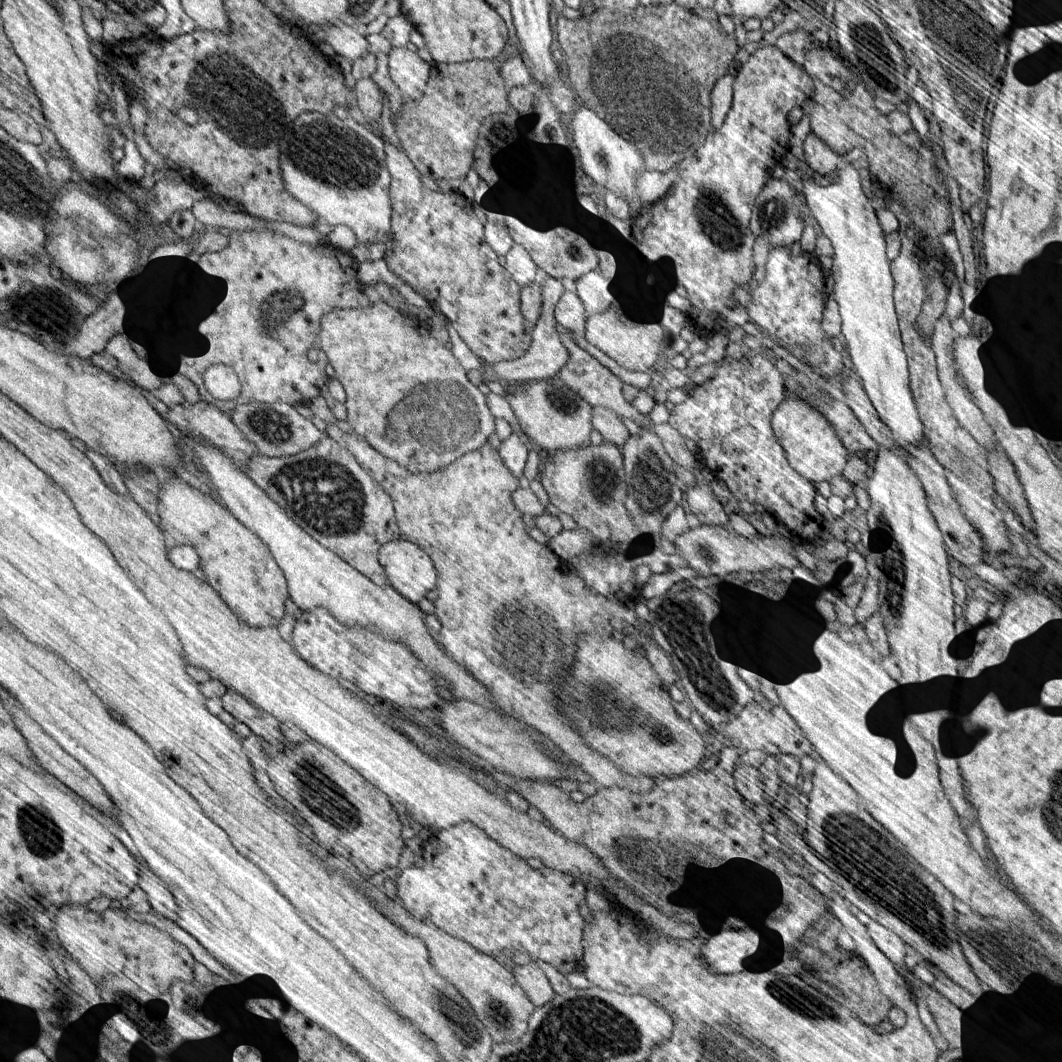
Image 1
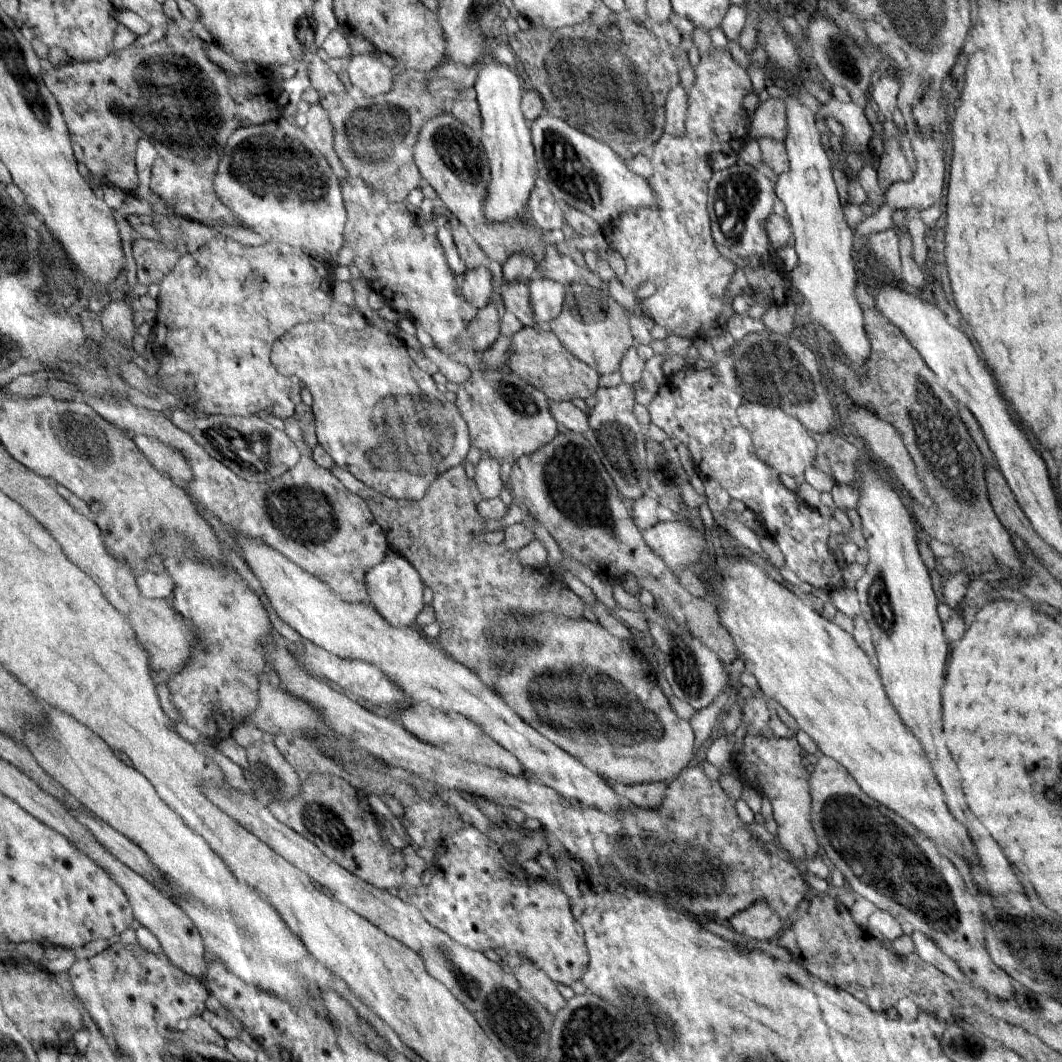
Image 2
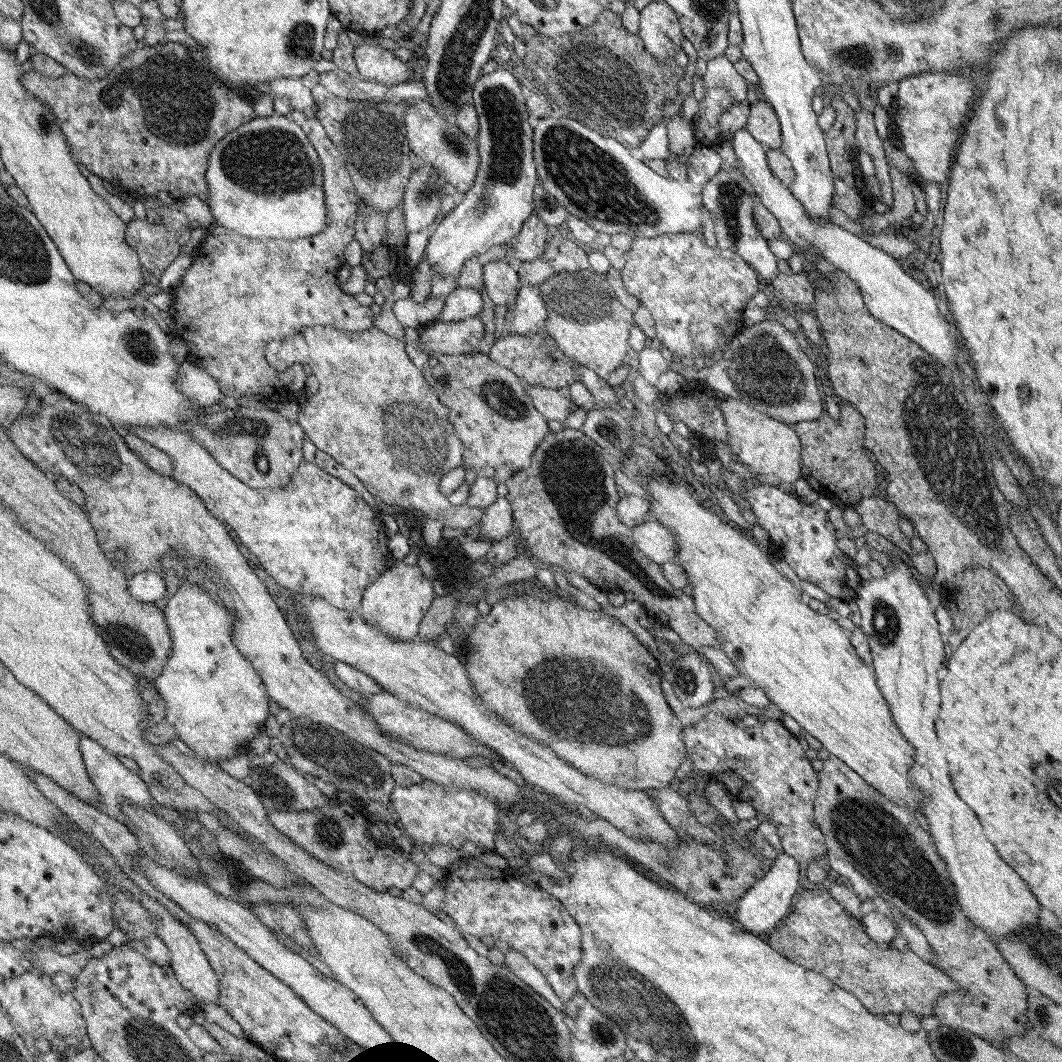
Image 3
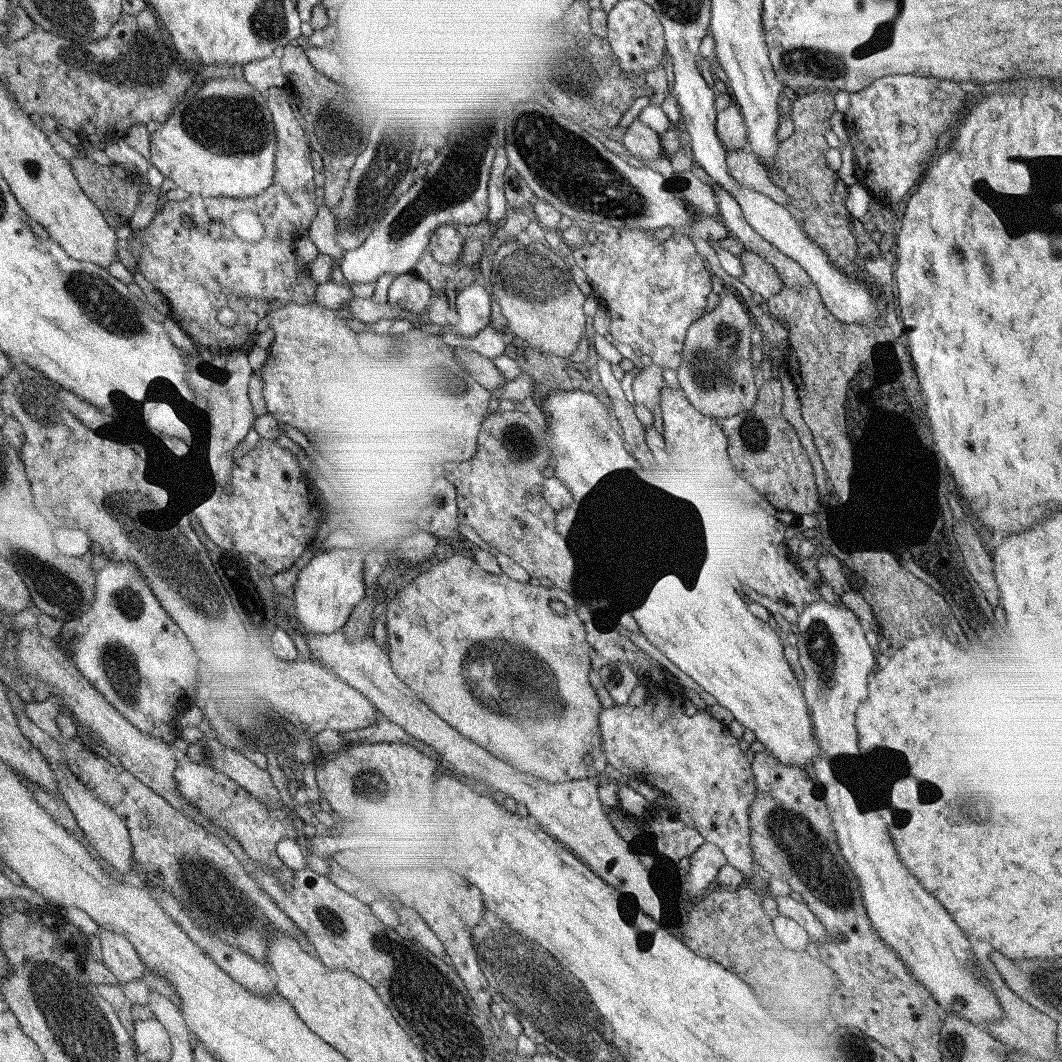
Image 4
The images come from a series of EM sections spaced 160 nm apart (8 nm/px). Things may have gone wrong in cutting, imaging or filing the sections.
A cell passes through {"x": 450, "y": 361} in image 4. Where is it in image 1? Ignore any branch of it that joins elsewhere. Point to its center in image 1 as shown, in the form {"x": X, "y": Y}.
{"x": 554, "y": 418}

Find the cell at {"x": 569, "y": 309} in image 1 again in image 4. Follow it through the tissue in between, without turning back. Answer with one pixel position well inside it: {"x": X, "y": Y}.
{"x": 445, "y": 245}

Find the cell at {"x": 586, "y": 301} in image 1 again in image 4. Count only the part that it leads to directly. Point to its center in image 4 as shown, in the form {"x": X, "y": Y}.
{"x": 474, "y": 306}

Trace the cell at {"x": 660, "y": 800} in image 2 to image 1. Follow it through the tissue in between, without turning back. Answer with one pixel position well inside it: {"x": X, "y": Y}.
{"x": 502, "y": 616}

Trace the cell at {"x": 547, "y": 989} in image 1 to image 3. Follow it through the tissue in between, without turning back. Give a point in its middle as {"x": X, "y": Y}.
{"x": 518, "y": 963}

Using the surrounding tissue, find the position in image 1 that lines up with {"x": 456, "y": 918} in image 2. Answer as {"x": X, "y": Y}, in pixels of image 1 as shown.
{"x": 452, "y": 908}

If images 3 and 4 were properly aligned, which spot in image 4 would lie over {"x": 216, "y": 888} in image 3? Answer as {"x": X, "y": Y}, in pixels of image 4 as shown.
{"x": 134, "y": 846}

